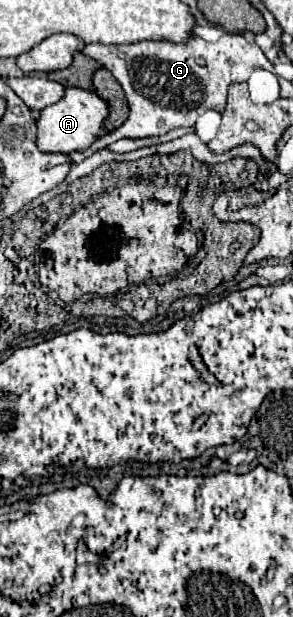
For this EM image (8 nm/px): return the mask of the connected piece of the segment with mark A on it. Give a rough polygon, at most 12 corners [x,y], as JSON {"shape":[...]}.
{"shape":[[66,88],[40,110],[40,152],[82,152],[98,138],[108,106]]}

